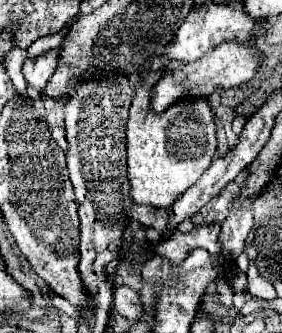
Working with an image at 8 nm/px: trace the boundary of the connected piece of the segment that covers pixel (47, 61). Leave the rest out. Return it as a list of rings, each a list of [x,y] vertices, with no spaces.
[[[50,50],[44,56],[24,62],[22,74],[30,86],[34,86],[36,90],[42,90],[48,84],[50,76],[54,74],[56,64],[58,64],[58,50]]]

